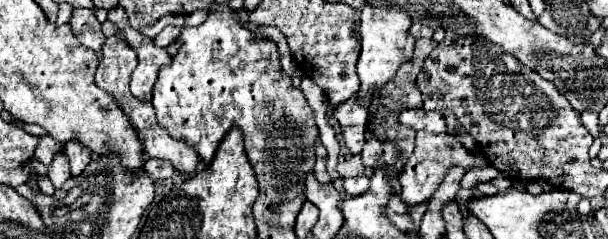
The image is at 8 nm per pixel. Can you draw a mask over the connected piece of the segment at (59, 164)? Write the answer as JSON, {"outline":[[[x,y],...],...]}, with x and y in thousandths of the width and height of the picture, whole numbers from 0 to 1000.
{"outline":[[[102,636],[95,653],[89,653],[86,686],[79,695],[79,745],[89,770],[92,795],[102,787],[102,770],[115,745],[115,711],[112,711],[112,653]]]}

